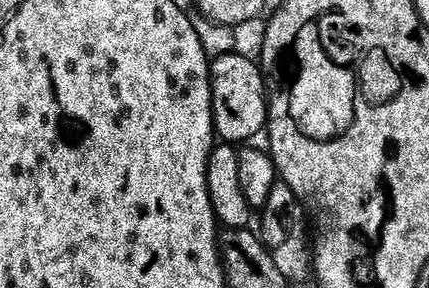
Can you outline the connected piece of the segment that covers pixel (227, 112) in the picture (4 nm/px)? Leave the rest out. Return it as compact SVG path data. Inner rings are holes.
M235 52L213 59L210 64L210 91L212 92L212 112L214 132L223 143L249 143L250 138L268 126L268 99L266 80L262 76L261 65Z

